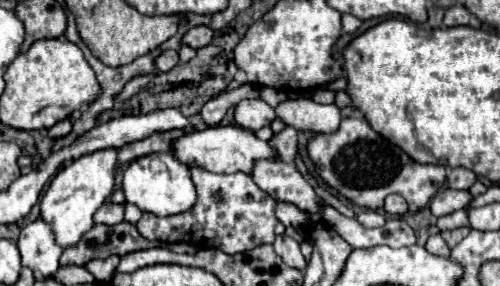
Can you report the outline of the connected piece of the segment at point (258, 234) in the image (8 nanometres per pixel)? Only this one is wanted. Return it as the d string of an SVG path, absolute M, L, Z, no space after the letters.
M192 167L192 179L198 189L196 205L186 213L170 217L156 217L152 213L144 213L136 225L142 237L160 243L190 243L198 249L214 247L228 255L244 253L258 245L274 241L274 227L278 223L274 215L276 201L268 193L264 193L250 175L216 175L200 167Z

